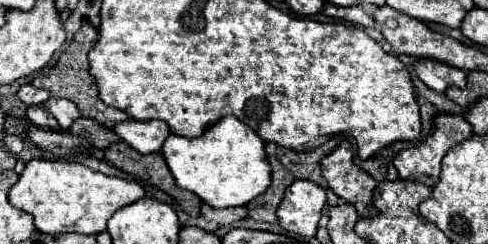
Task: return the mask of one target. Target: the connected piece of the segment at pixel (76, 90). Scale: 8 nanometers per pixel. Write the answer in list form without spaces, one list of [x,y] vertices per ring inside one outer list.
[[[85,23],[73,37],[73,41],[69,43],[69,47],[59,55],[59,61],[55,67],[43,71],[43,73],[37,73],[31,81],[33,87],[37,89],[47,89],[53,97],[63,97],[63,99],[69,99],[73,103],[77,103],[77,107],[81,107],[81,115],[83,117],[91,117],[91,119],[97,119],[99,123],[103,125],[109,125],[109,127],[115,127],[117,123],[123,123],[129,119],[127,113],[115,109],[115,107],[107,107],[101,99],[99,99],[99,91],[97,91],[97,85],[95,85],[95,79],[91,77],[89,73],[89,63],[87,63],[87,53],[89,49],[95,45],[97,41],[97,31],[93,25]]]

